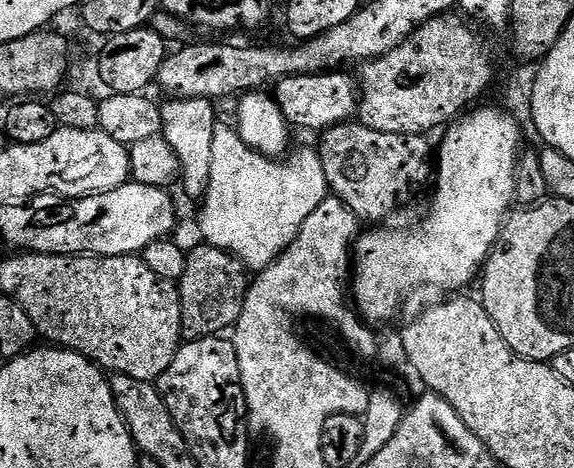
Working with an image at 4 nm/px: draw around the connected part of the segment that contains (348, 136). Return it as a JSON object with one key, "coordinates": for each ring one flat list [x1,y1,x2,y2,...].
{"coordinates":[[339,124,328,130,321,131,322,138,316,143,320,156,320,164,324,164,324,176,329,193,338,198,363,223,378,224,381,218,386,218,398,206,398,198,402,198,410,190,410,185,417,178,431,177,432,146,420,134,381,134,372,128,361,124]]}

